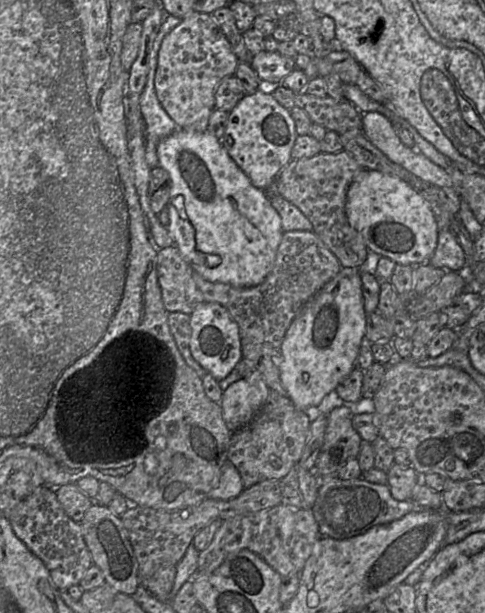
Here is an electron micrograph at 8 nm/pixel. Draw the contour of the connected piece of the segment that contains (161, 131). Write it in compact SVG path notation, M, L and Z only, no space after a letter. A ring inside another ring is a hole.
M167 16L154 41L149 55L147 83L140 98L142 116L145 122L146 161L151 169L158 166L157 146L174 133L177 125L159 103L155 91L155 74L158 54L164 38L181 22L180 18Z

